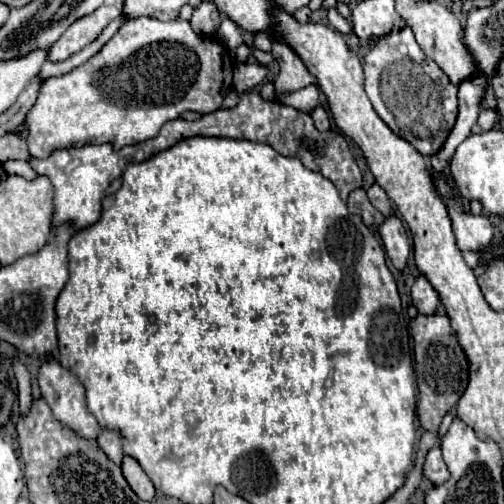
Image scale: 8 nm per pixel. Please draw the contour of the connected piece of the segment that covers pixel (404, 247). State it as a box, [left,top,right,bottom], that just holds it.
[380,217,410,271]

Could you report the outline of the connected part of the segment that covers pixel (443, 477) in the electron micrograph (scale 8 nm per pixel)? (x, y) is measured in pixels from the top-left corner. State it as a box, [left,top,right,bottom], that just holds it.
[424,447,450,485]

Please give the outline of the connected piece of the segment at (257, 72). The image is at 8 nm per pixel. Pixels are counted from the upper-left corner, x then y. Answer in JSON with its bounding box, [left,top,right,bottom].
[234,63,268,95]

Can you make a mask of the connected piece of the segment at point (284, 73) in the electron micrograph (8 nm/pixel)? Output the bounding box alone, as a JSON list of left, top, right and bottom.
[272,39,316,91]

